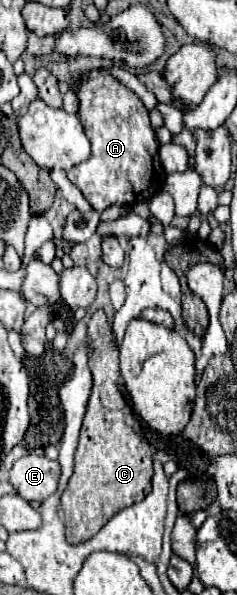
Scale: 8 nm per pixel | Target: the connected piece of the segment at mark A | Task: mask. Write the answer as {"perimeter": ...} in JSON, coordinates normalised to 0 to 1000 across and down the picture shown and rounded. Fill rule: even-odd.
{"perimeter":[[[439,114],[329,128],[321,161],[338,171],[329,198],[380,235],[388,262],[287,286],[287,303],[338,316],[405,356],[473,343],[557,346],[633,336],[692,313],[700,289],[667,262],[667,232],[633,205],[633,188],[599,168]]]}

